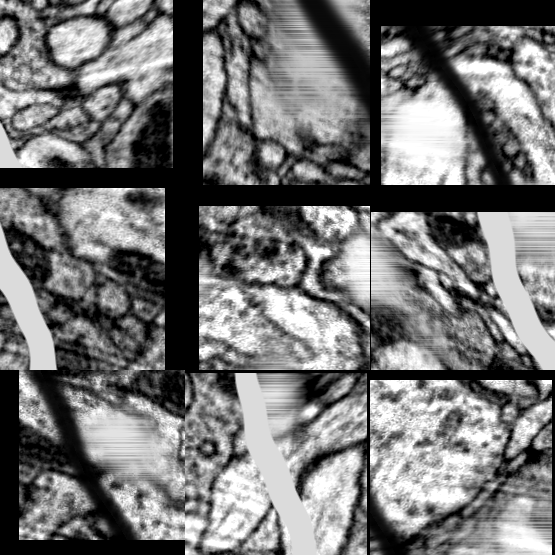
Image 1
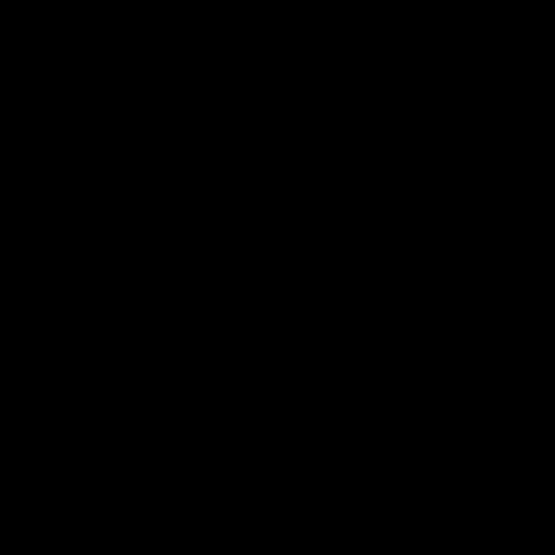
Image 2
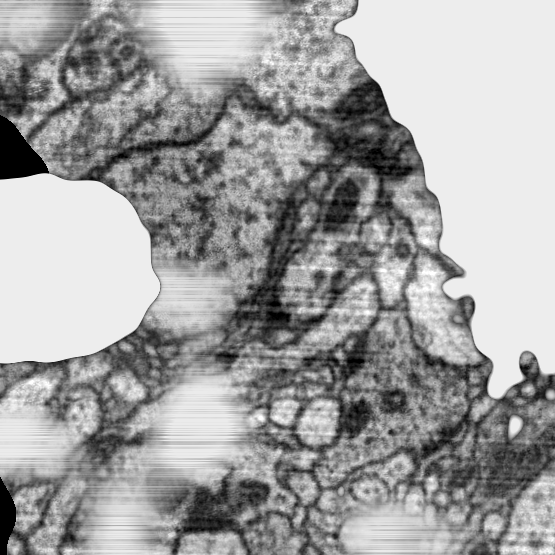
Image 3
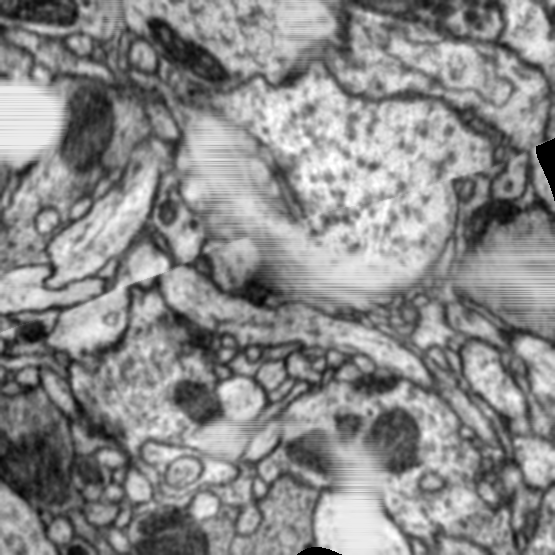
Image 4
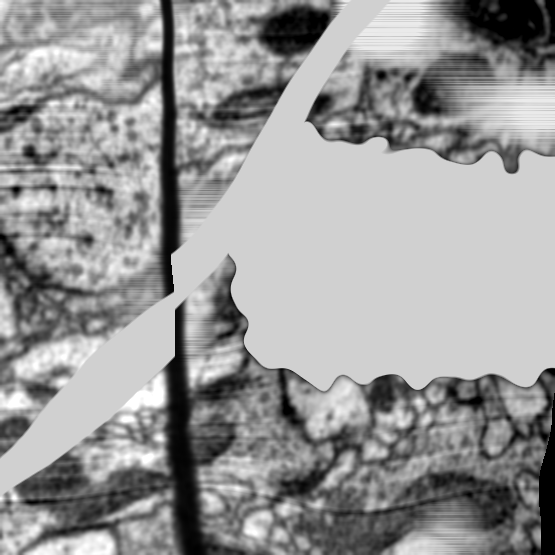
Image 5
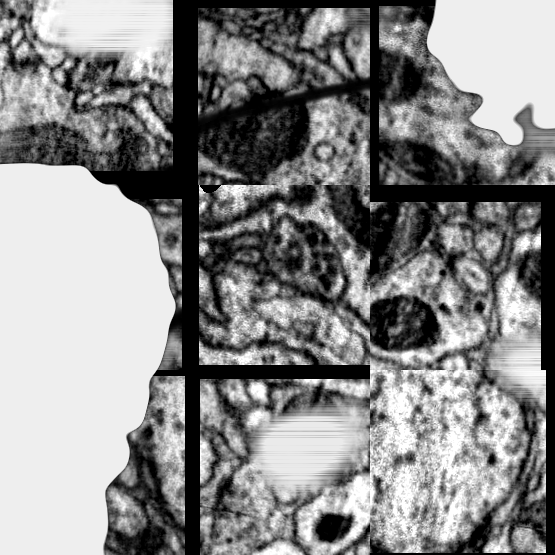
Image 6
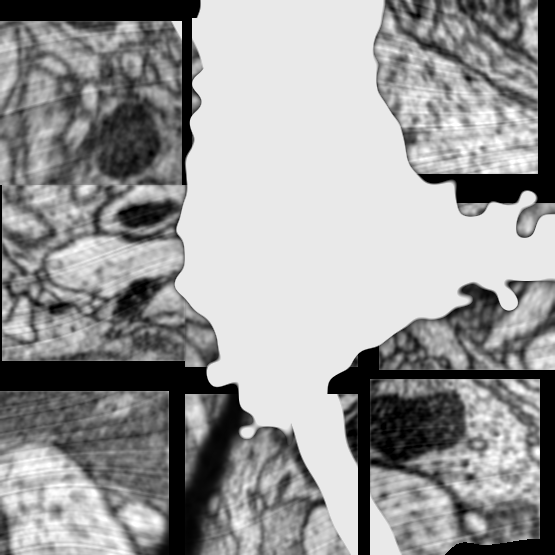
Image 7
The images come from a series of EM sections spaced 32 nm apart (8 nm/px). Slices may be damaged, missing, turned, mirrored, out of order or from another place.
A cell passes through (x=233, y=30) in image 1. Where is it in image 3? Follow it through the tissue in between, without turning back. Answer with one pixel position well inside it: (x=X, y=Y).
(x=389, y=267)

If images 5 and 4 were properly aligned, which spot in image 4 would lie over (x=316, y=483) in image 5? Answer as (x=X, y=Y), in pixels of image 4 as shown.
(x=86, y=419)

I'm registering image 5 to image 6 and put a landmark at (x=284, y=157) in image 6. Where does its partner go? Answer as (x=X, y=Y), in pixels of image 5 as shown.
(x=38, y=507)

